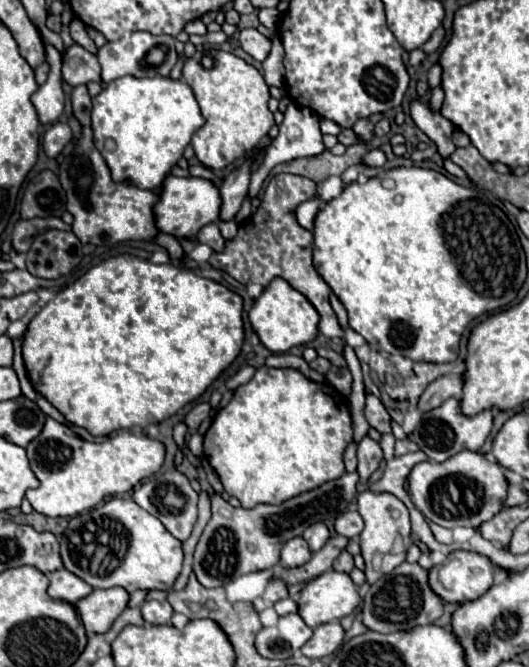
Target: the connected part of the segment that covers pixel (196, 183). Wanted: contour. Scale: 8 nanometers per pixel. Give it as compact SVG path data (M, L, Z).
M169 174L161 186L157 204L153 206L155 226L159 232L175 238L193 238L203 226L219 218L219 204L219 188L213 182L205 178L177 178Z

